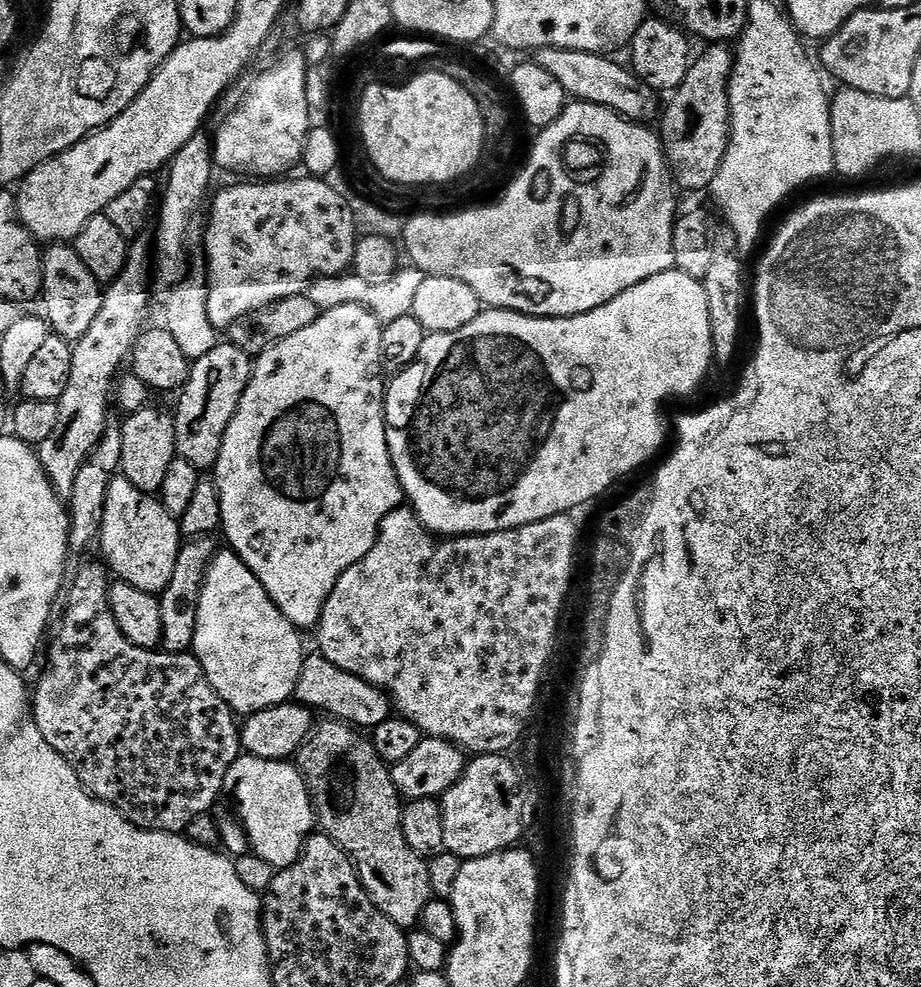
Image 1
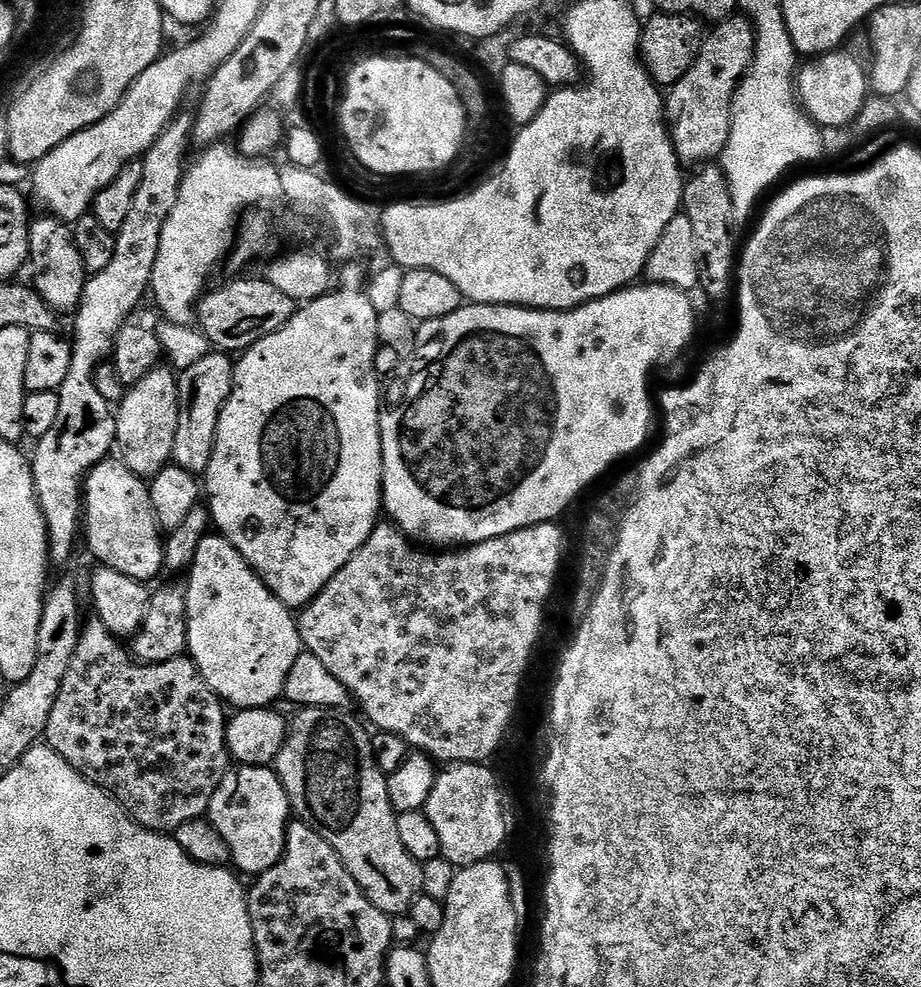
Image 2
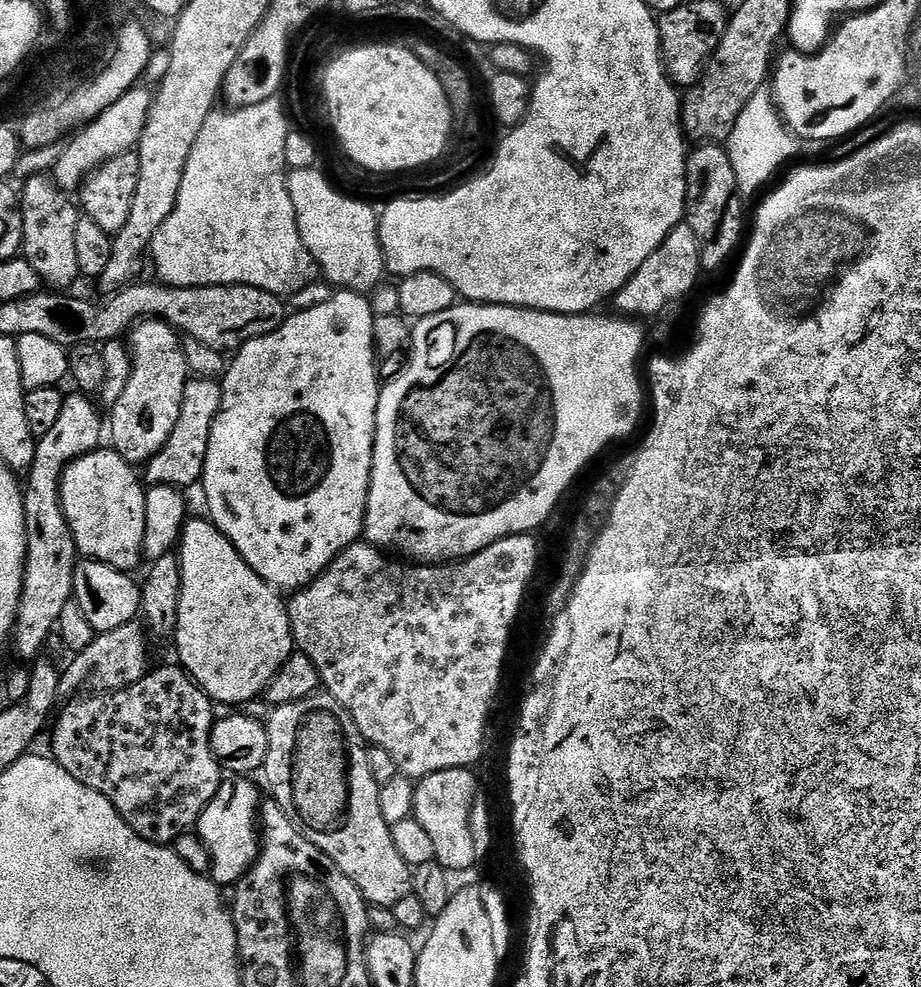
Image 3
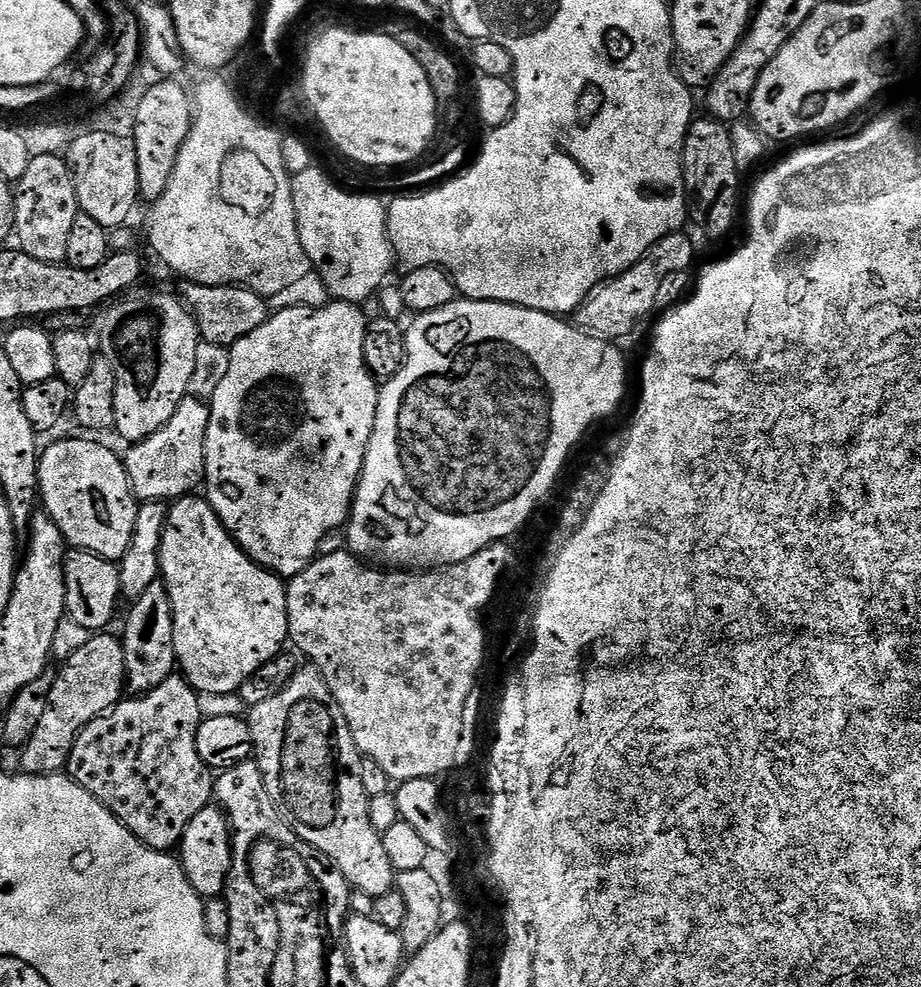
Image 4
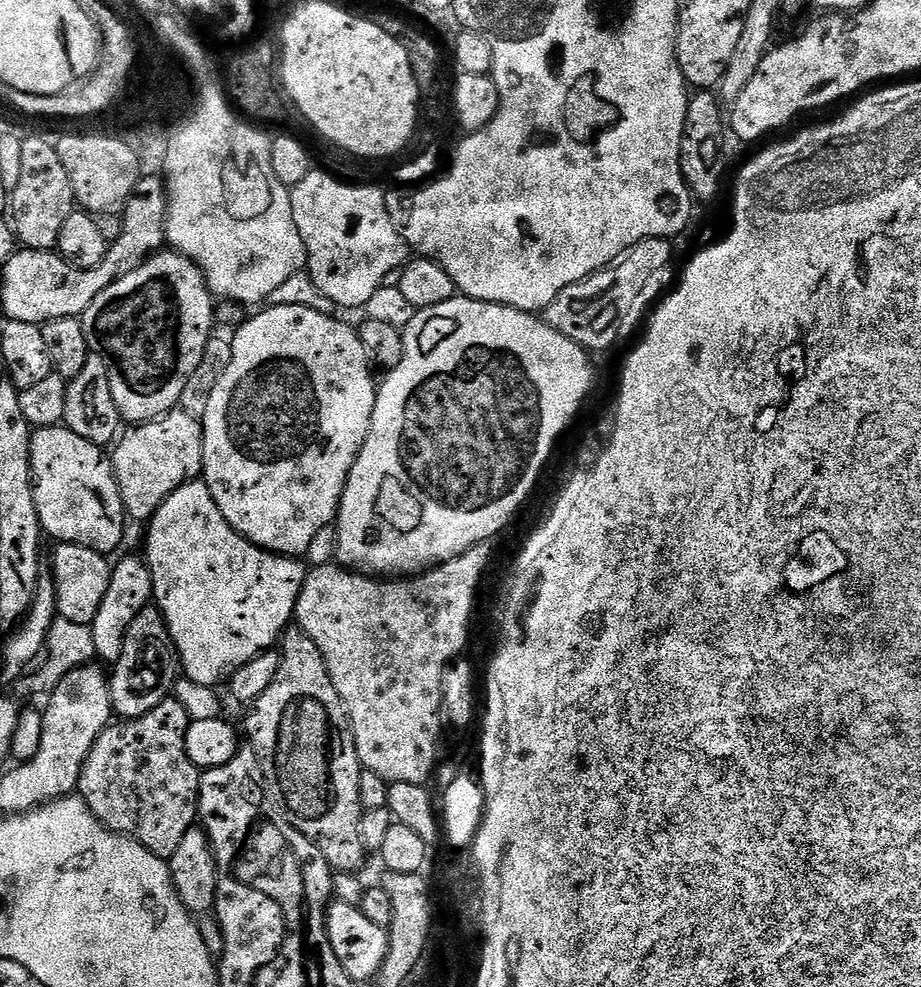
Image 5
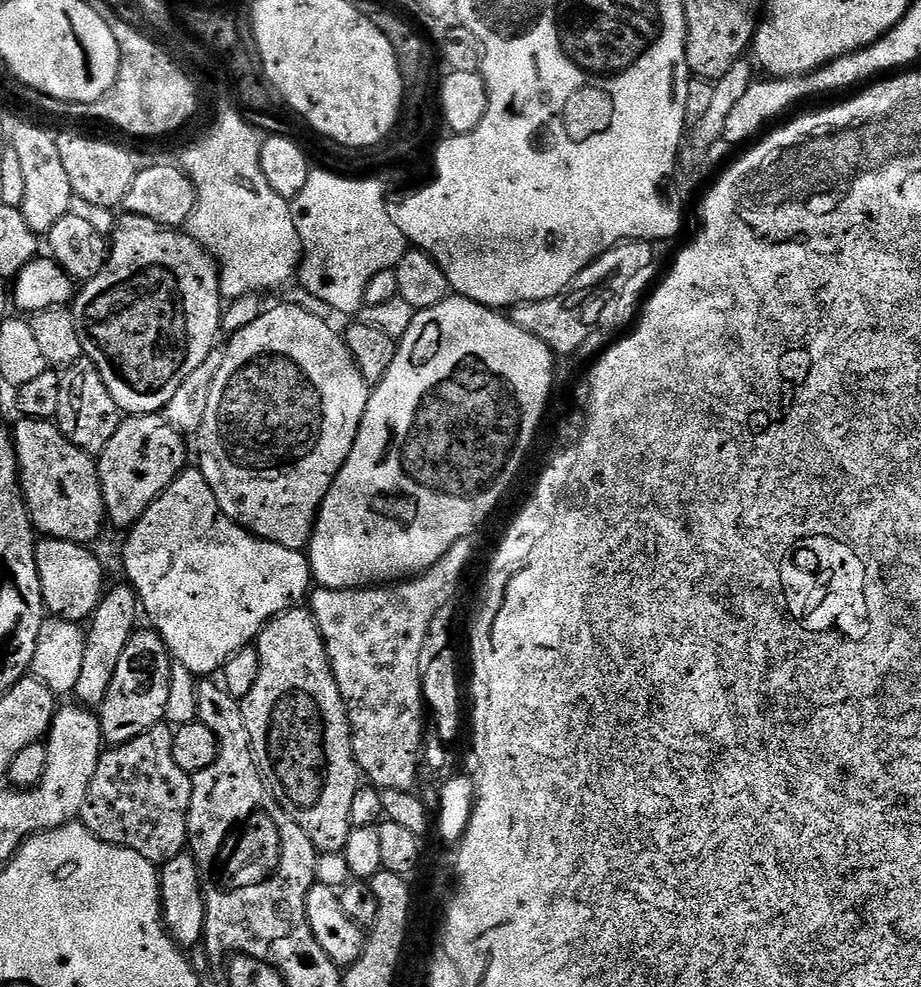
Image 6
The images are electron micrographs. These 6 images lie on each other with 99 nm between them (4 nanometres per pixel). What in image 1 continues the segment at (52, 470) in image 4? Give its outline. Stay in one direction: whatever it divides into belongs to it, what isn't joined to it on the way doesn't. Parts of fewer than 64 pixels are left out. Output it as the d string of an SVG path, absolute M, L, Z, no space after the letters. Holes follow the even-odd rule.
M120 474L108 487L98 548L99 544L104 551L103 559L117 581L138 586L138 590L160 594L170 586L174 568L178 566L182 547L180 522L167 512L155 495L138 490L134 482Z

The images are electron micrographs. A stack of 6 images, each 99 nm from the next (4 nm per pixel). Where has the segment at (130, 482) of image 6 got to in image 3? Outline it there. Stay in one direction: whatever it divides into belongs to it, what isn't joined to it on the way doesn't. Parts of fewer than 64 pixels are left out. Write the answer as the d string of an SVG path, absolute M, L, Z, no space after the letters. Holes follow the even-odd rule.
M212 378L189 379L182 398L182 414L178 414L178 426L166 442L166 446L146 465L149 485L165 484L171 488L188 490L191 484L199 485L204 478L206 450L210 446L210 430L222 402L222 387Z

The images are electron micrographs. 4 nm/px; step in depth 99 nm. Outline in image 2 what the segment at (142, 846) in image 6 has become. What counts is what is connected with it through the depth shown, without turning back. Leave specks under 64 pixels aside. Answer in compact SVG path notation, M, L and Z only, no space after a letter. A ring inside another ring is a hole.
M89 618L89 620L85 619L83 621L78 644L70 658L70 670L66 670L66 678L62 678L58 698L54 698L54 708L50 710L50 718L44 731L46 744L47 747L57 752L74 771L82 774L82 778L86 778L91 784L107 792L112 799L117 800L125 814L135 824L147 828L150 832L172 834L183 823L199 820L207 813L210 798L214 798L214 790L218 790L222 778L228 773L230 757L228 755L228 743L226 742L228 720L226 715L224 716L226 704L206 682L206 678L202 678L198 666L192 659L181 658L161 664L141 664L133 659L125 645L123 648L120 644L123 643L117 637L112 636L110 630L106 630L106 626L101 620Z

